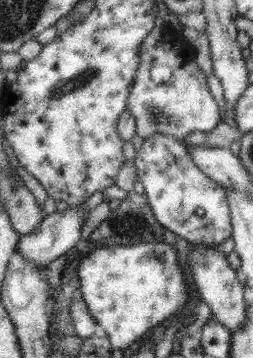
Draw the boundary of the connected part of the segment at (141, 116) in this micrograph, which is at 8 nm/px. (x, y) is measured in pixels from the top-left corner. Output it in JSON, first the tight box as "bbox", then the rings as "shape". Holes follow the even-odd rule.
{"bbox":[125,24,221,140],"shape":[[[174,24],[162,28],[153,27],[151,33],[147,33],[143,39],[139,49],[141,65],[135,73],[125,109],[135,116],[139,137],[145,139],[151,134],[161,133],[181,140],[189,132],[213,131],[221,121],[217,102],[207,86],[205,74],[197,66],[195,53],[189,44]],[[159,65],[172,68],[172,75],[166,83],[157,84],[151,79],[151,69]]]}

